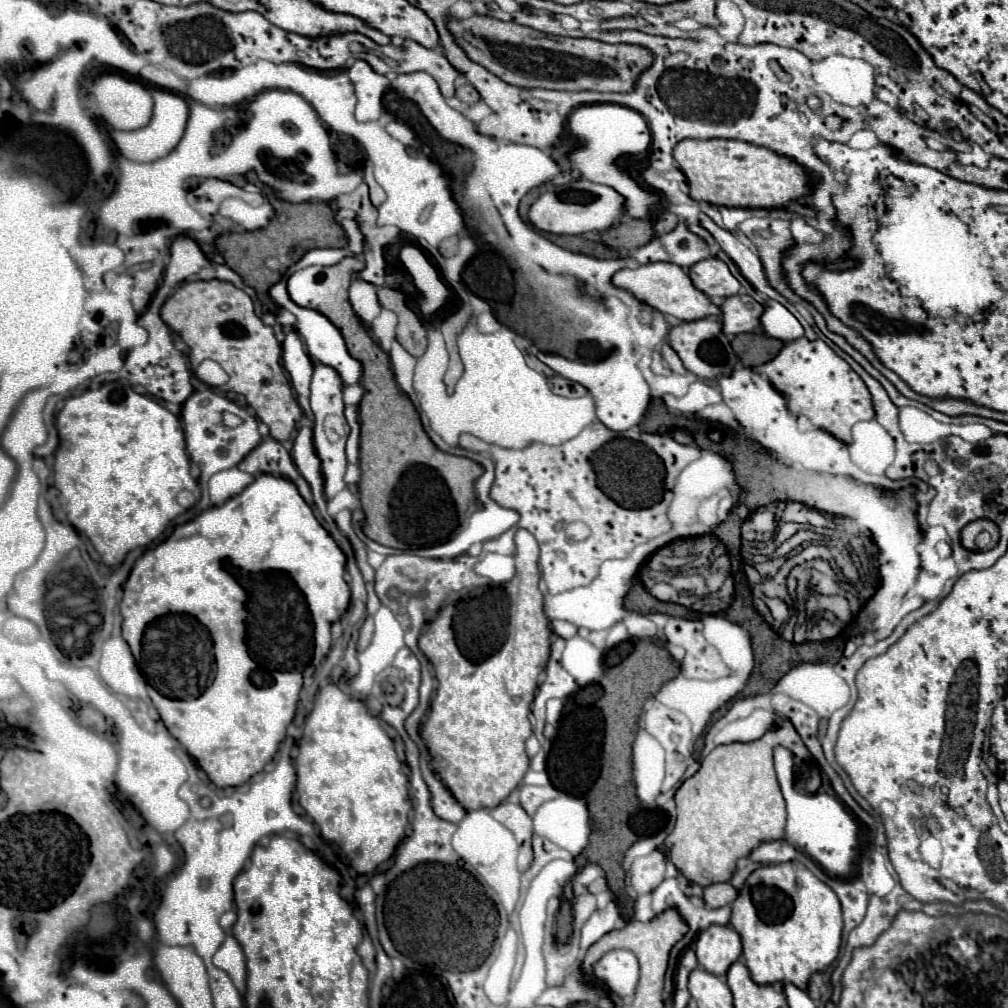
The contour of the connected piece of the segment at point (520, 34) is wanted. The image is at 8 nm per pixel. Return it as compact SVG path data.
M473 15L469 19L453 17L449 19L447 29L471 61L483 65L505 83L527 89L631 91L637 75L653 61L653 55L637 45L609 45L593 39L557 37L487 15Z

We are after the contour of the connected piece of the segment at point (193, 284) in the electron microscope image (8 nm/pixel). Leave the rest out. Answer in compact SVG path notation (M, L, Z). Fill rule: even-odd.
M213 279L213 281L189 281L175 289L175 293L165 301L161 307L163 321L187 343L189 347L189 363L191 369L197 369L197 365L205 359L217 361L229 375L229 381L221 387L223 393L235 391L239 395L247 397L247 403L255 409L255 415L269 427L269 435L277 441L291 439L291 433L295 431L303 411L299 403L293 397L291 383L287 379L287 373L281 367L281 345L273 335L273 329L265 325L253 311L253 301L247 293L233 287L231 283Z

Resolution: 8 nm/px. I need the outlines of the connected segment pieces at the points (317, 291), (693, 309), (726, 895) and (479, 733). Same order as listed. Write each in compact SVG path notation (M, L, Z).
M345 257L331 267L311 265L289 275L287 291L293 303L299 307L321 311L341 331L351 357L355 357L363 367L363 399L359 403L361 481L357 485L365 513L363 533L381 545L401 551L441 545L453 539L463 527L463 517L457 509L455 493L447 481L455 481L453 485L457 485L459 495L469 499L475 495L473 481L483 473L483 467L471 459L439 451L423 431L429 429L429 419L419 409L419 401L413 391L413 355L409 355L397 341L393 341L391 353L387 357L351 309L347 293L353 275L361 269L363 261L357 257Z
M647 263L639 265L637 269L621 269L611 277L611 283L629 291L631 295L637 295L641 303L649 303L649 307L661 311L663 315L673 315L681 321L697 321L705 317L717 319L721 315L719 307L713 305L705 293L695 289L689 275L673 263Z
M717 883L717 885L709 885L703 889L703 903L709 909L729 905L735 901L735 897L737 897L737 889L731 887L729 883Z
M519 529L515 533L517 575L505 585L509 595L507 625L501 635L501 651L491 653L479 665L467 661L455 645L451 629L453 605L445 605L419 637L419 649L431 661L439 681L431 711L421 725L421 737L431 755L431 767L449 787L465 811L497 807L519 785L529 769L525 739L531 737L531 703L537 677L549 659L549 621L543 613L543 593L539 589L535 537Z

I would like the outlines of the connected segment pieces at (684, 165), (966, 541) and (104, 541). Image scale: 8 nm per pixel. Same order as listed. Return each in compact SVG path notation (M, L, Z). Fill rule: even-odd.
M683 139L675 145L673 159L687 179L689 197L711 205L773 209L811 193L811 177L801 165L745 141Z
M977 519L977 521L969 523L967 527L963 527L963 531L961 531L961 545L967 551L987 551L987 549L993 549L997 545L997 541L999 541L999 529L989 519ZM983 531L989 533L989 543L985 547L979 547L979 535Z
M113 381L113 383L103 383L99 389L89 389L81 395L75 395L75 397L69 397L65 401L65 407L61 409L61 413L57 415L57 433L59 433L59 447L57 447L57 453L55 453L55 463L53 463L53 477L55 477L55 487L59 491L59 503L61 503L61 509L67 513L67 519L69 523L81 531L89 541L91 545L95 547L95 551L99 553L99 559L103 565L107 567L117 567L121 565L121 561L125 559L125 555L135 549L135 547L143 547L147 543L151 543L153 539L157 539L163 529L177 517L181 515L185 509L177 503L177 493L187 489L191 491L195 497L201 495L199 491L199 485L197 481L191 477L189 473L189 455L185 451L185 437L183 437L183 427L181 427L181 421L179 417L175 417L171 411L167 411L163 405L159 405L155 399L151 397L145 397L145 395L139 395L133 391L133 387L127 383L127 381Z

